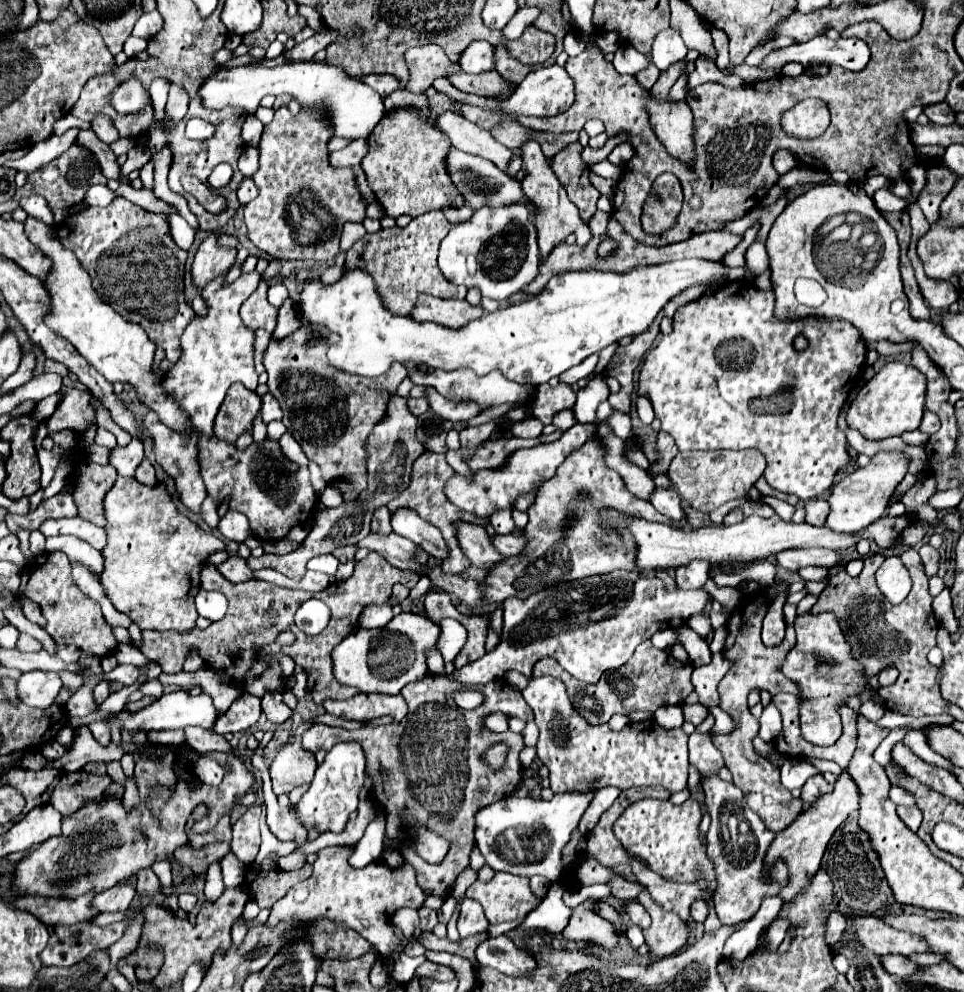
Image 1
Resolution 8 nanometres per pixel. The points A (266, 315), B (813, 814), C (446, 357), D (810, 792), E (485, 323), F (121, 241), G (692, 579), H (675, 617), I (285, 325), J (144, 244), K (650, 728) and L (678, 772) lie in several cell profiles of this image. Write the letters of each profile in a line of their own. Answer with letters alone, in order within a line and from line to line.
A
B
C E
D
F J
G
H
I
K L

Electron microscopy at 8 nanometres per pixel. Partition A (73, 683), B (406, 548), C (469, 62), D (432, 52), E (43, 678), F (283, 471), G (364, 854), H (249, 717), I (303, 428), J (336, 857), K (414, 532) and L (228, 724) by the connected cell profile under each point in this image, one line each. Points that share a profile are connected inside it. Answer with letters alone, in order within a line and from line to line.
A
B
C
D
E
F
G
H L
I
J
K

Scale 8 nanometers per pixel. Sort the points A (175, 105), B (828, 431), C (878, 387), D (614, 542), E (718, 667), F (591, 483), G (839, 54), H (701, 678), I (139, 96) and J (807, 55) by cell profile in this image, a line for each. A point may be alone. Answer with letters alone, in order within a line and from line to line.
A
B
C
D F
E H
G J
I

